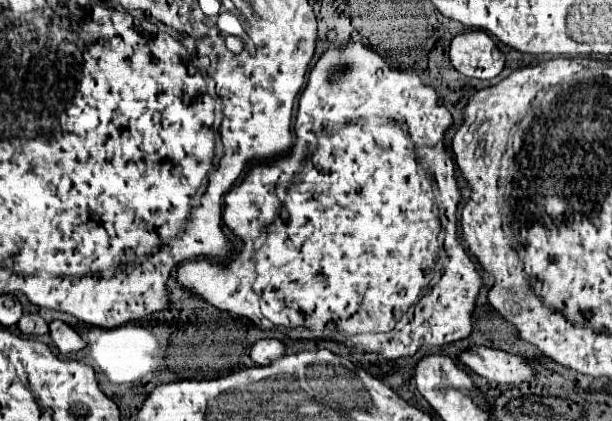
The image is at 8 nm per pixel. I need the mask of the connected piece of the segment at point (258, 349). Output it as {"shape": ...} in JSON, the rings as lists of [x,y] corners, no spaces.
{"shape":[[[260,339],[252,345],[250,357],[256,365],[268,365],[274,359],[280,359],[286,351],[286,345],[278,339]]]}

